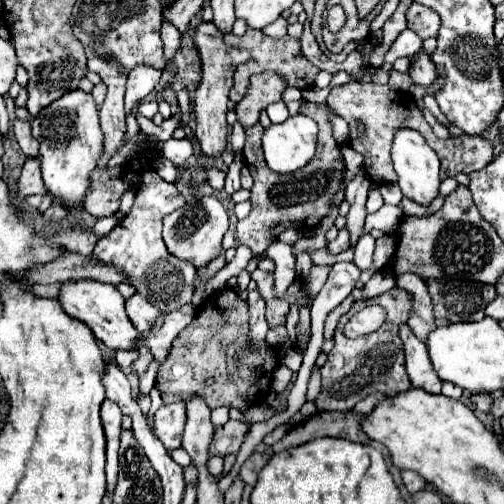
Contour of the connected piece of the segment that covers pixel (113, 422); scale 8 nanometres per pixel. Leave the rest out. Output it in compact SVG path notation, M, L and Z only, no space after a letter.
M105 399L101 404L101 424L105 430L107 438L107 490L113 492L117 484L117 470L119 470L119 460L117 460L117 450L119 450L119 434L122 430L122 412L117 408L117 404L112 400Z

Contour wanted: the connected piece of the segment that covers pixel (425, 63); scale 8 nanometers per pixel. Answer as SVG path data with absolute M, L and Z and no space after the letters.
M417 56L417 60L409 68L409 74L419 86L431 86L437 80L437 68L429 56Z

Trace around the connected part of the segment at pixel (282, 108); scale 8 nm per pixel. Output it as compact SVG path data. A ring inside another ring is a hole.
M275 102L275 104L267 106L267 114L269 114L271 122L275 122L275 124L277 124L277 122L283 122L283 120L289 118L289 112L287 112L285 102Z

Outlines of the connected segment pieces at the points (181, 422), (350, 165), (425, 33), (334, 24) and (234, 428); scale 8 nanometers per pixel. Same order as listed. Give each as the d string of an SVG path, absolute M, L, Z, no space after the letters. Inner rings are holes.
M173 402L167 406L161 406L155 412L155 432L157 438L163 442L163 446L171 452L175 448L181 448L181 436L185 428L185 404Z
M349 145L342 146L341 152L345 160L346 168L352 175L356 175L361 171L363 166L363 156L355 152Z
M411 4L409 12L407 12L407 22L409 28L419 34L423 40L437 36L439 26L441 26L441 18L437 16L437 12L431 12L431 8L425 8L421 4Z
M333 6L327 14L327 24L331 32L339 32L346 22L346 14L341 6Z
M229 420L227 424L217 426L215 436L209 444L209 456L225 458L227 454L237 454L247 430L249 430L249 426L245 426L243 422L237 422L237 420Z

